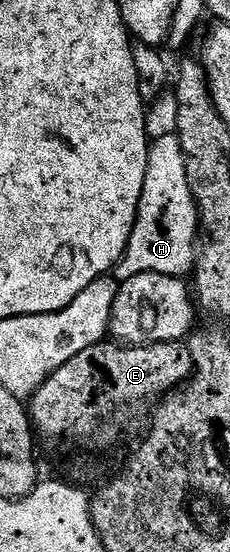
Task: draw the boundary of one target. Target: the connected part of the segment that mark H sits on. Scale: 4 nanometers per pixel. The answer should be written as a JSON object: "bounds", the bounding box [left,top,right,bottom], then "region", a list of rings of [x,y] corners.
{"bounds":[115,135,199,283],"region":[[[177,135],[155,139],[149,148],[147,180],[143,180],[143,196],[131,240],[115,271],[118,283],[131,280],[143,272],[166,274],[172,278],[185,278],[195,270],[199,249],[199,219],[197,201],[193,199],[191,184],[187,180],[187,160]]]}

